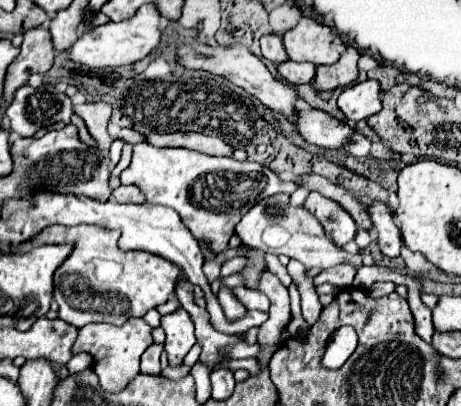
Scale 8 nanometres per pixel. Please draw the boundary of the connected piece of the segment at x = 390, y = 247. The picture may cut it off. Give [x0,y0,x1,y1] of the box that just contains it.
[369,202,403,258]

